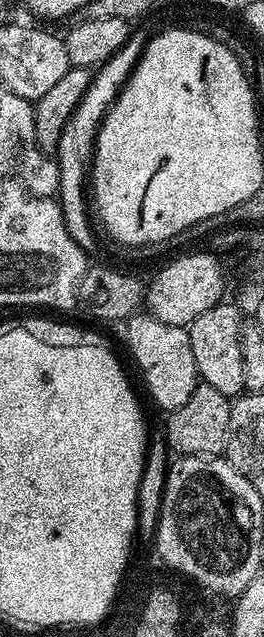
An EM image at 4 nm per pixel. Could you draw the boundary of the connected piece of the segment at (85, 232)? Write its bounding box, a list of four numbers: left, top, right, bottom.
[54,28,150,255]

